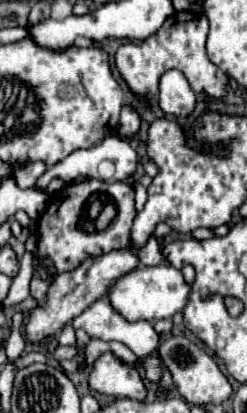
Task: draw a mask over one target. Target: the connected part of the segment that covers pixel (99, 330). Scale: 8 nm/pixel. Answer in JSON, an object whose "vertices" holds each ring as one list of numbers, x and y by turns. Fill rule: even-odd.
{"vertices":[[105,298,97,300,95,304,91,304,83,314,79,314,75,320,73,320,73,328,85,328,85,332,91,336,91,338,99,338,99,340,117,340,117,342,123,342,125,346,129,346,133,350,133,354,137,354,139,358,145,360,145,372,147,372,147,378,151,382,159,382,161,378,161,364,159,364,159,358,155,354,157,350,157,332,153,330,153,326,145,320,139,320,139,322,129,322,125,320]]}

